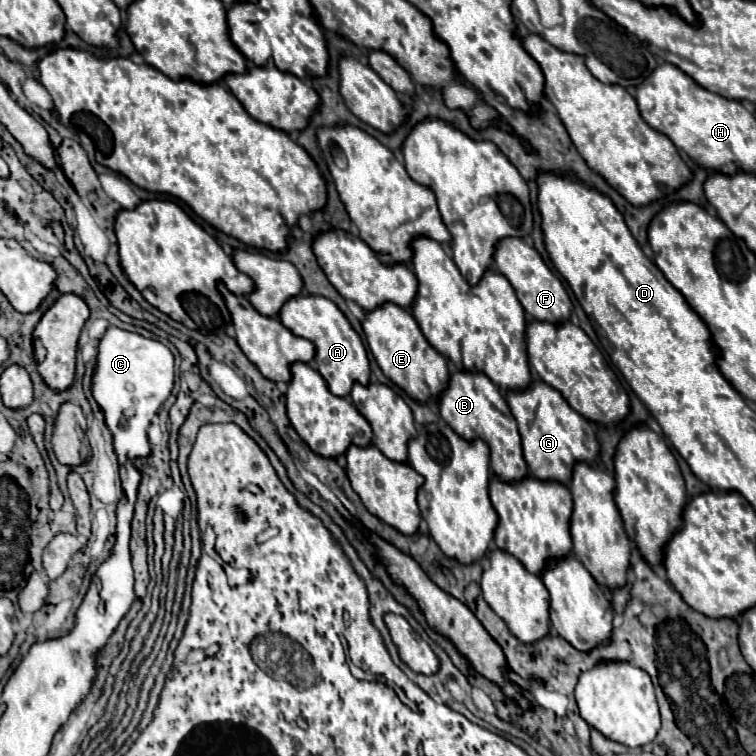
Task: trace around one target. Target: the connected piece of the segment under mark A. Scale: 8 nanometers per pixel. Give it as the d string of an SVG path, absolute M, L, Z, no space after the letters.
M299 295L289 299L279 315L279 321L297 337L309 339L315 345L315 367L323 375L323 379L329 383L329 389L337 397L347 397L355 383L369 385L371 369L367 359L367 349L357 335L357 331L351 327L347 317L339 311L339 307L319 295Z

